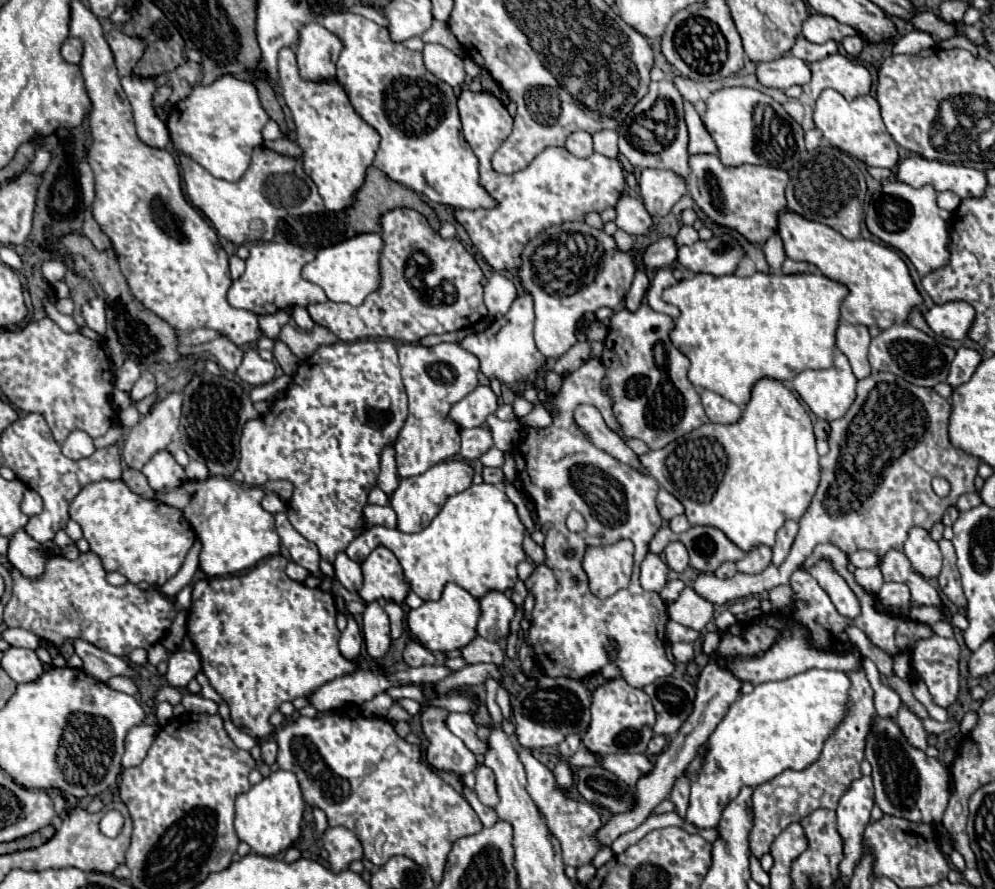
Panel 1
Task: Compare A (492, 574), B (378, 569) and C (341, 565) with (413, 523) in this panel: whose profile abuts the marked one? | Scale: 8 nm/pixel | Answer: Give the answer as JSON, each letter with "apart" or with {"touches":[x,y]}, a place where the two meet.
{"A":{"touches":[436,514]},"B":"apart","C":"apart"}

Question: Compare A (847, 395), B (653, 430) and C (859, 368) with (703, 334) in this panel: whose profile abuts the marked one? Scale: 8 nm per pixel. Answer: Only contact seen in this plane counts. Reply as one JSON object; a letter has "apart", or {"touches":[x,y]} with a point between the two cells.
{"A":{"touches":[818,368]},"B":{"touches":[684,355]},"C":{"touches":[835,335]}}

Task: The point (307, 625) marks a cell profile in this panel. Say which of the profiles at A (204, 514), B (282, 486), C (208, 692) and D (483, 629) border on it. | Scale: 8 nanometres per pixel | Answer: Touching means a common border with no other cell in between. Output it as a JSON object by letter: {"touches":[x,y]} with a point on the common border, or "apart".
{"A":{"touches":[244,570]},"B":"apart","C":{"touches":[212,686]},"D":"apart"}

